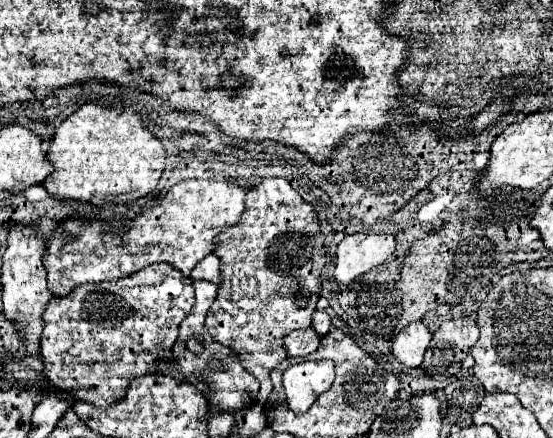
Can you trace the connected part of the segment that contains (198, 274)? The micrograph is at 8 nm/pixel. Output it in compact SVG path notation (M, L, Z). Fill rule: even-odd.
M215 254L205 256L191 274L191 280L209 280L213 284L221 282L221 272L219 272L219 258Z

